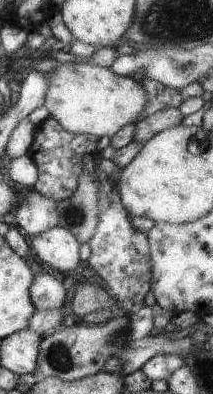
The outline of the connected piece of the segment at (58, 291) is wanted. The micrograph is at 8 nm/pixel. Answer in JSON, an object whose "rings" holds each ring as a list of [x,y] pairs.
{"rings":[[[44,269],[42,275],[35,275],[30,286],[30,295],[36,310],[60,308],[66,301],[66,289],[62,277],[51,270]]]}

